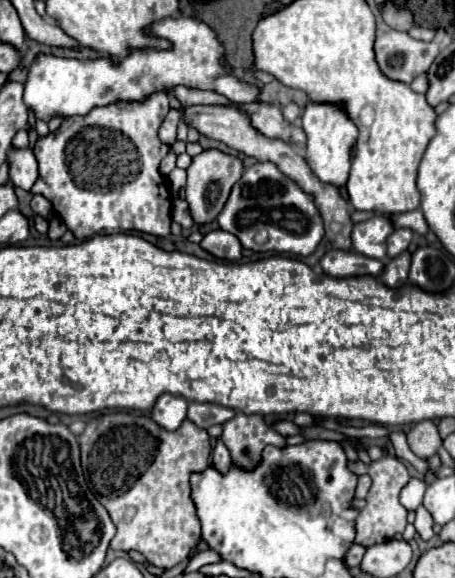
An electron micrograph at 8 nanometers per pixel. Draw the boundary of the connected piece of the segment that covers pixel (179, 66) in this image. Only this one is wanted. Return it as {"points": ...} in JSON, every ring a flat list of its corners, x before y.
{"points":[[191,17,163,19,149,27,157,37,165,37,173,43,171,51,133,51,129,57,121,59,117,65,113,59,61,59,53,55,39,55,37,61,29,67,29,79,25,83,23,101,27,107,33,107,37,119,49,121,55,113,61,117,87,115,97,105,109,105,117,99,137,99,153,91,167,91,175,85,187,85,197,89,215,89,237,103,249,103,257,99,257,87,243,85,233,77,219,59,223,47,217,41,217,35,205,23]]}

